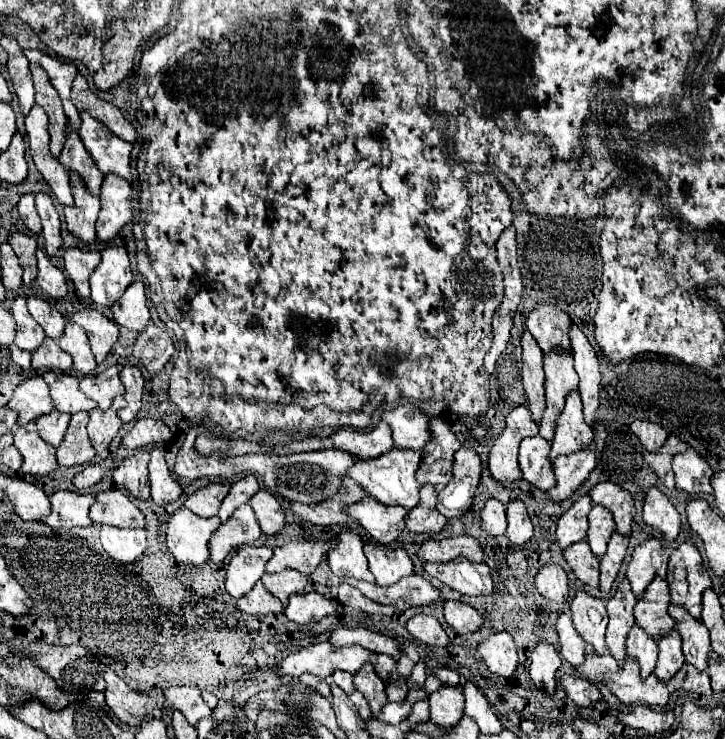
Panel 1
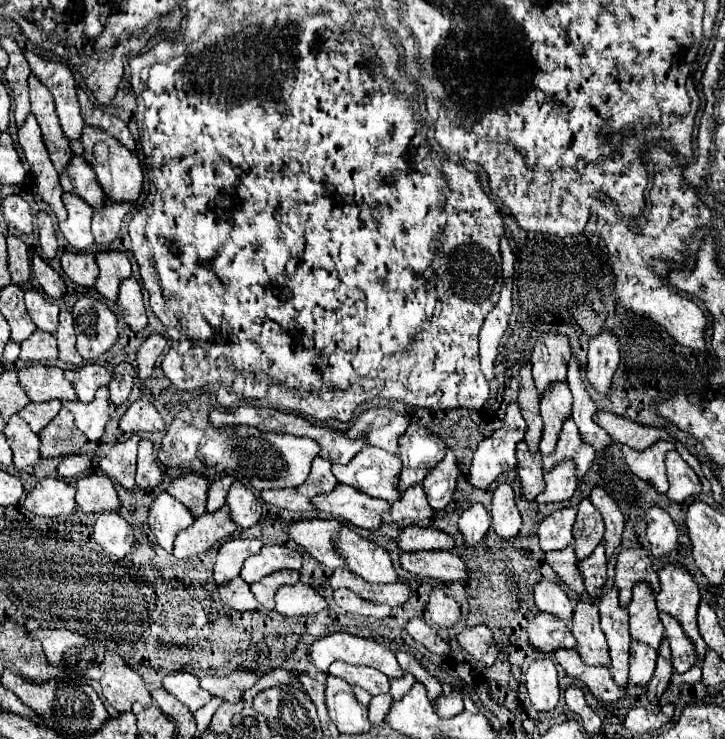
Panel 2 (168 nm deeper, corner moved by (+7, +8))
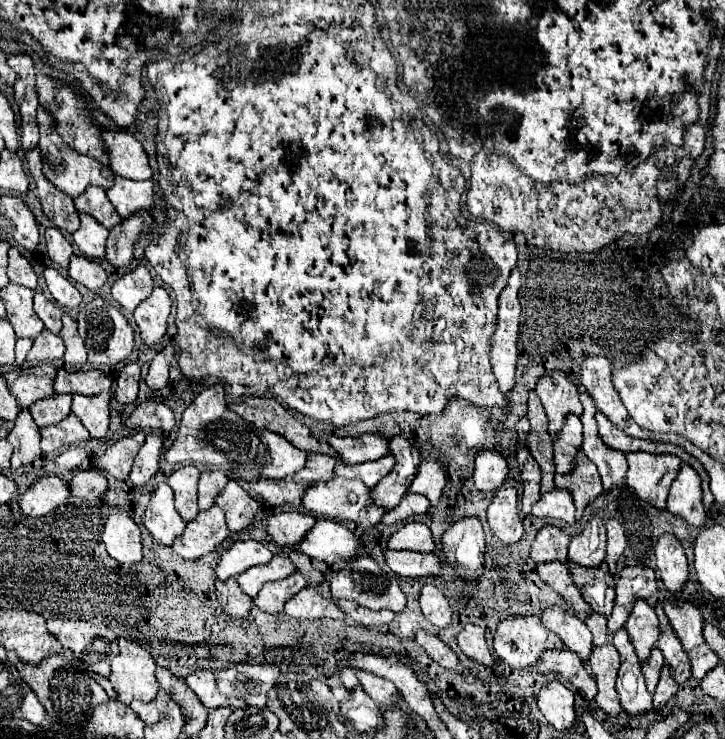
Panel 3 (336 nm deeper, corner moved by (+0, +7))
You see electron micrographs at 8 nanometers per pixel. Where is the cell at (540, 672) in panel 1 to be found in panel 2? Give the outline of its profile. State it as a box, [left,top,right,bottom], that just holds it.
[526,659,560,711]

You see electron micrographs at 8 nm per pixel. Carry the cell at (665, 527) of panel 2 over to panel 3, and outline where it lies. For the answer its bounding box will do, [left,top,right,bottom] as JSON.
[655,534,689,592]

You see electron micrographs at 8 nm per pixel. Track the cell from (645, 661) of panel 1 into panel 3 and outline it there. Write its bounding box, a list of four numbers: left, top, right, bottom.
[641,648,665,692]

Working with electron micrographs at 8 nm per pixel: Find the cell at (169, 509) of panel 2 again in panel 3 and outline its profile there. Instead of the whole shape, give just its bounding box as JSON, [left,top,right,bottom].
[143,482,187,546]

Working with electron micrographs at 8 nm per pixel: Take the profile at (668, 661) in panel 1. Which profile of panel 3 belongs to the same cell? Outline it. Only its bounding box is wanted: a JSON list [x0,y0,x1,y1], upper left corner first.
[653,666,677,710]

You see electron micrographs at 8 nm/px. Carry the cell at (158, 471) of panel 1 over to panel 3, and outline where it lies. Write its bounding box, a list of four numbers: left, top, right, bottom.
[129,434,163,486]

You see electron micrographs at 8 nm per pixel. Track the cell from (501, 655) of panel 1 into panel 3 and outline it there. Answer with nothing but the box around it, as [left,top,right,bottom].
[457,624,493,666]

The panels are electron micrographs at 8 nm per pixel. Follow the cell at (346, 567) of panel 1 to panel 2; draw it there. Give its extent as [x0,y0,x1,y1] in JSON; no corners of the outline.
[284,519,346,569]

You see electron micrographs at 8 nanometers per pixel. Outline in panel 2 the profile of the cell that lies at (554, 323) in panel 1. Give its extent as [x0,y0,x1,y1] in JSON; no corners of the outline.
[532,333,572,397]

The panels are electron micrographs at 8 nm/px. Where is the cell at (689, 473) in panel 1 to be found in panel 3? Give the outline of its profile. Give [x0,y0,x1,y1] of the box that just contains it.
[667,464,705,526]

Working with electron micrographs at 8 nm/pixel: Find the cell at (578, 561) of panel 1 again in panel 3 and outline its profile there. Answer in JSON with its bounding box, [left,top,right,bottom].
[537,562,591,618]

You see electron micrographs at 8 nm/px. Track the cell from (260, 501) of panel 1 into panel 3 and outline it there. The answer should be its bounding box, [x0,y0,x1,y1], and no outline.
[215,480,261,532]

